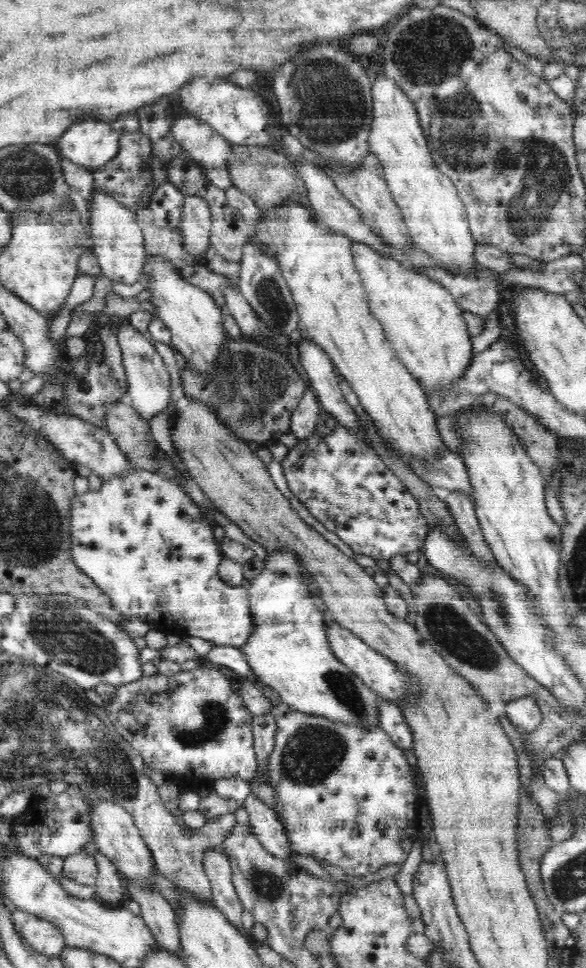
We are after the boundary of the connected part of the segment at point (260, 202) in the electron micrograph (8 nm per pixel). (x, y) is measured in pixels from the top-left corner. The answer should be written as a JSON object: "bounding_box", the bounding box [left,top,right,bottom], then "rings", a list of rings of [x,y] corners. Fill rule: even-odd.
{"bounding_box":[227,143,306,209],"rings":[[[233,143],[232,151],[234,156],[230,158],[227,165],[232,184],[242,192],[248,193],[259,209],[274,208],[293,199],[306,201],[306,185],[284,155],[264,146],[244,146]]]}

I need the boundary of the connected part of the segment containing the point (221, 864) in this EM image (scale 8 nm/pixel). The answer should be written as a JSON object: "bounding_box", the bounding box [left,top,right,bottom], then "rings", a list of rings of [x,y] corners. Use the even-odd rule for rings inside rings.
{"bounding_box":[203,846,253,940],"rings":[[[212,846],[204,852],[203,863],[206,876],[212,885],[213,904],[228,922],[240,931],[244,939],[253,940],[251,934],[242,926],[241,916],[245,910],[232,883],[232,869],[228,857]]]}

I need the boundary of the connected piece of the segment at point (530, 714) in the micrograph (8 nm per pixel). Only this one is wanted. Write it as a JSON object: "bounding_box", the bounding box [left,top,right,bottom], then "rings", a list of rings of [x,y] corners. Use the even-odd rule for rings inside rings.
{"bounding_box":[505,696,543,733],"rings":[[[522,696],[510,700],[505,706],[506,716],[520,733],[532,733],[542,722],[543,712],[539,709],[535,698]]]}

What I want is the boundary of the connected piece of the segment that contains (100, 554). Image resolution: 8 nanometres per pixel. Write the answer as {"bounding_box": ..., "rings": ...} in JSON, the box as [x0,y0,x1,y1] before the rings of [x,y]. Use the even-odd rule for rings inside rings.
{"bounding_box":[68,470,253,646],"rings":[[[148,470],[124,472],[120,477],[110,477],[108,481],[104,481],[102,484],[104,486],[98,492],[88,491],[86,494],[74,496],[72,505],[68,508],[70,511],[70,528],[72,530],[72,559],[74,559],[78,569],[84,571],[84,575],[88,575],[88,578],[92,579],[93,583],[96,584],[96,587],[109,597],[112,607],[116,611],[128,616],[128,618],[130,616],[146,618],[160,632],[165,632],[165,634],[188,632],[190,637],[212,641],[216,645],[244,646],[245,641],[248,640],[253,630],[252,615],[249,607],[249,592],[241,586],[230,586],[220,578],[217,568],[222,560],[222,552],[214,537],[214,528],[210,526],[210,523],[206,523],[206,519],[204,519],[202,508],[194,503],[188,494],[184,492],[183,488],[176,485],[176,482]]]}

